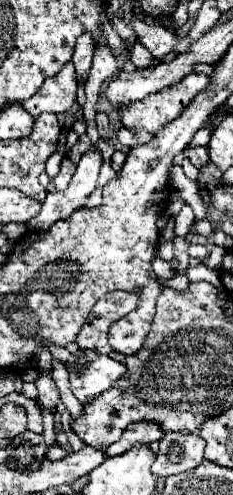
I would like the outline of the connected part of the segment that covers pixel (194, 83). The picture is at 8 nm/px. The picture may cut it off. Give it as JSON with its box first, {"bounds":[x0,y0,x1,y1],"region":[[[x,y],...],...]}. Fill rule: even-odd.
{"bounds":[119,73,209,133],"region":[[[189,73],[183,81],[151,93],[151,97],[125,105],[119,111],[123,127],[157,133],[167,121],[179,117],[183,105],[187,105],[187,101],[191,101],[191,97],[195,97],[195,93],[199,93],[207,81],[209,77],[203,73]]]}

